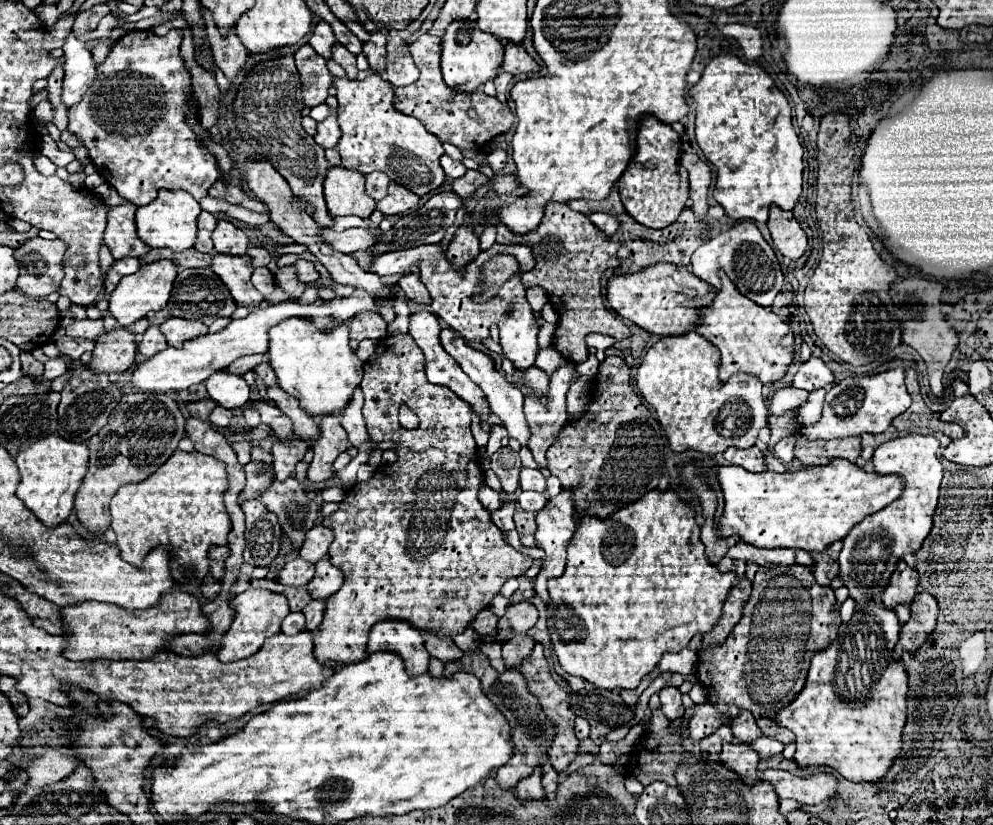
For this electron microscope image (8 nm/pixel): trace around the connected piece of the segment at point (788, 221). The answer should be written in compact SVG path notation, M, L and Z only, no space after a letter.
M777 205L769 211L767 227L773 237L773 245L789 259L799 259L807 249L807 235L795 221L791 211L783 211Z

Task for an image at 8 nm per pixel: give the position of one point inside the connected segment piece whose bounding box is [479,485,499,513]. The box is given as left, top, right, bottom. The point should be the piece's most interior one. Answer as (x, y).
(486, 495)

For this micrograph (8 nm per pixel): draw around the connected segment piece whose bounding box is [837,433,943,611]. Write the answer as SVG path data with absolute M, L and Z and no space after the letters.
M917 433L887 441L881 447L875 449L875 455L873 455L875 473L879 473L879 475L891 475L891 473L901 475L905 487L903 487L903 493L901 493L901 497L897 501L893 501L885 509L865 517L843 539L843 549L841 549L839 559L837 559L837 563L841 567L839 579L849 589L849 597L855 601L855 611L863 611L863 607L869 601L881 601L881 591L871 591L871 587L887 587L897 563L907 553L919 551L925 537L931 533L933 513L935 513L937 497L939 497L939 485L941 485L941 479L943 479L943 465L941 465L939 457L937 457L937 449L939 449L939 441L933 435L917 435Z

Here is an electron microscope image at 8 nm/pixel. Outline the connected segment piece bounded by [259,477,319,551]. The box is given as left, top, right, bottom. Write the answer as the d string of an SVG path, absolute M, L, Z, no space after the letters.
M293 477L285 483L273 481L259 499L271 513L277 515L283 535L291 541L293 549L299 551L305 541L305 533L319 521L319 505L305 497L301 483Z

